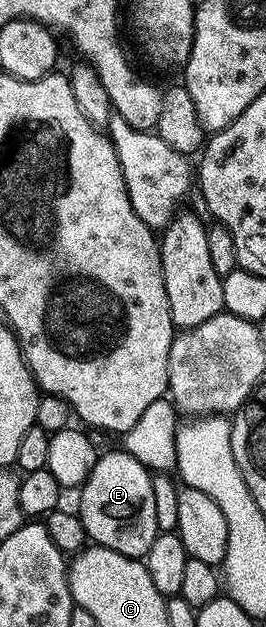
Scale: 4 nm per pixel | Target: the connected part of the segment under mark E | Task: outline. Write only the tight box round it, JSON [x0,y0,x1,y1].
[79,449,159,559]

